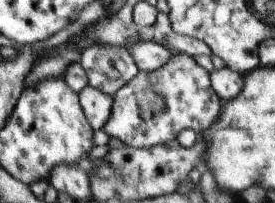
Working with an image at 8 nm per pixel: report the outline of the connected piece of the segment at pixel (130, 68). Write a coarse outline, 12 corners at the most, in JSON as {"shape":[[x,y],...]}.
{"shape":[[92,45],[88,85],[114,97],[140,72],[128,47]]}

